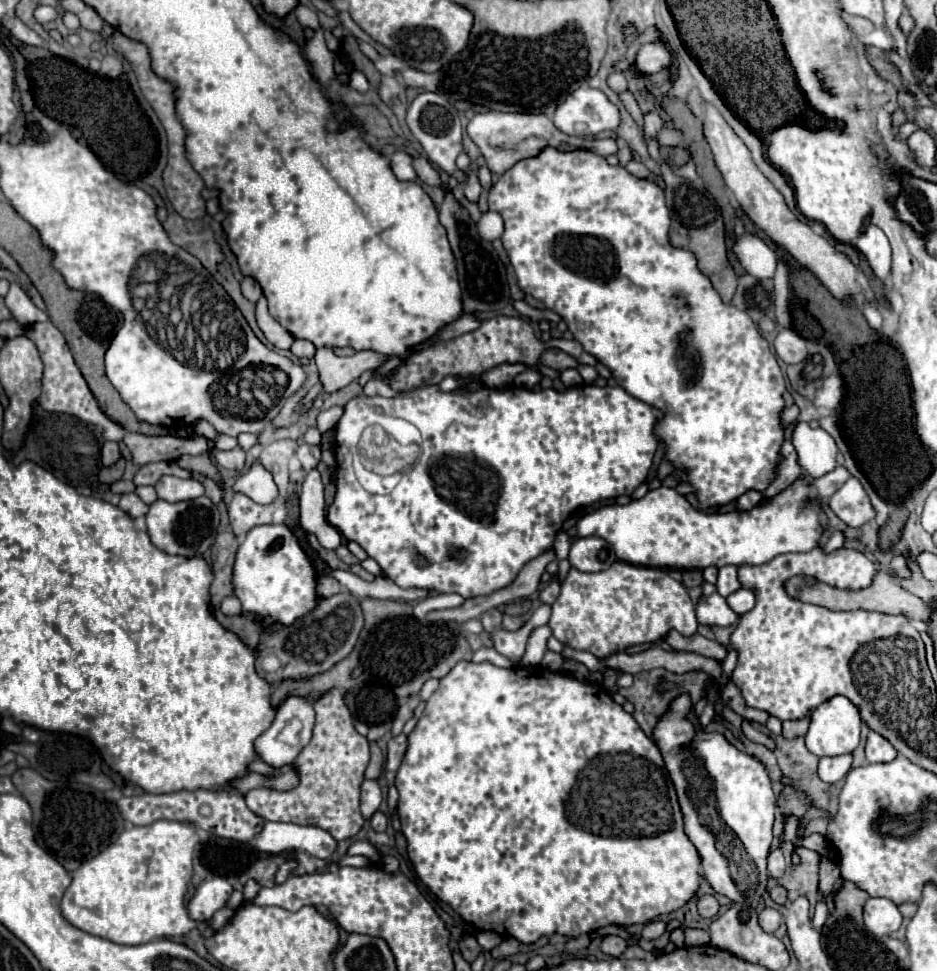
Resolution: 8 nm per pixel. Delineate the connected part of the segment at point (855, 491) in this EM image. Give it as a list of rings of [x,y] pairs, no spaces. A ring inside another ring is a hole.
[[[849,478],[831,498],[829,508],[849,526],[863,526],[875,518],[875,510],[857,478]]]

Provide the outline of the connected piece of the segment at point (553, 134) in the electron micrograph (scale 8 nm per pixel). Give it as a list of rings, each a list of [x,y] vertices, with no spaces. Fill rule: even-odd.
[[[507,112],[475,114],[467,124],[467,134],[477,144],[477,148],[481,150],[481,154],[487,162],[487,168],[493,174],[507,172],[517,162],[537,156],[547,146],[553,146],[561,152],[591,150],[591,152],[601,154],[601,156],[617,154],[615,140],[595,140],[595,138],[579,138],[579,136],[563,134],[561,130],[555,128],[555,124],[545,114],[507,114]]]

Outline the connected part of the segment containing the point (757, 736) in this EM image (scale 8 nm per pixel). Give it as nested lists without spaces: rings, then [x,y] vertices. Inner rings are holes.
[[[743,722],[743,734],[751,740],[751,742],[759,742],[759,744],[769,744],[769,736],[761,734],[759,730],[755,730],[751,726],[751,722]]]

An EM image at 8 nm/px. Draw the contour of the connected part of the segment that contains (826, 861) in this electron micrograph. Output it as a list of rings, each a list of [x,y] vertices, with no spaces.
[[[823,858],[819,868],[819,890],[823,894],[831,894],[833,884],[837,880],[839,880],[839,866],[831,858]]]

